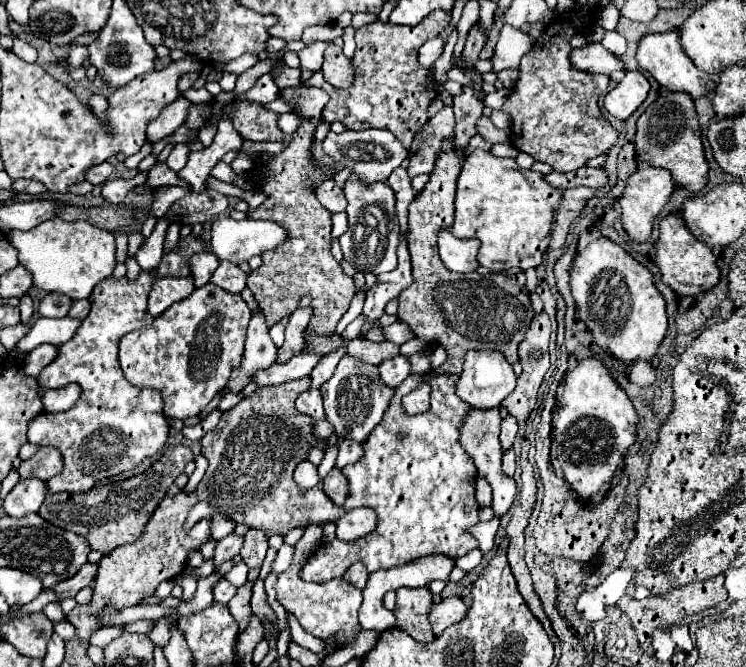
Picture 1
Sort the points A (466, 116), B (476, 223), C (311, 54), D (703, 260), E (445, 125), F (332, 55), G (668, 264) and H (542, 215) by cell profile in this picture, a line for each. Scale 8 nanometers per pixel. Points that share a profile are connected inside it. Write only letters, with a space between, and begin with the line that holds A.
A
B H
C
D G
E
F

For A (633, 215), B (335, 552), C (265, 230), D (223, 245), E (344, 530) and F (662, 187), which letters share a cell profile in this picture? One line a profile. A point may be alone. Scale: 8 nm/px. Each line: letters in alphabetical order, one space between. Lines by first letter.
A F
B
C D
E

